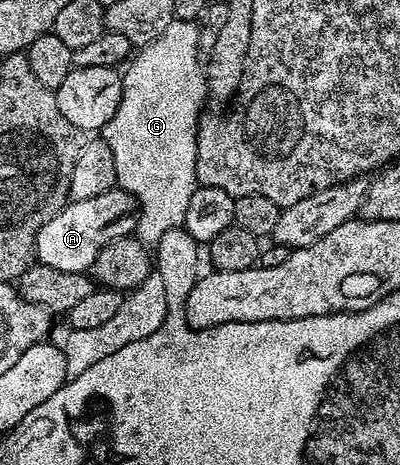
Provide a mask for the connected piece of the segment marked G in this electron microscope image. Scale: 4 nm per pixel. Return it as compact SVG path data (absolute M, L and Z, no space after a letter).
M175 17L160 37L137 48L136 54L121 72L120 105L116 105L116 113L112 113L100 132L100 138L106 142L108 149L112 149L112 157L116 160L117 186L138 201L136 235L147 245L155 245L168 230L185 224L188 201L192 201L194 188L199 186L196 177L198 120L204 114L202 106L208 103L208 92L204 59L201 54L198 56L198 26L193 19Z

